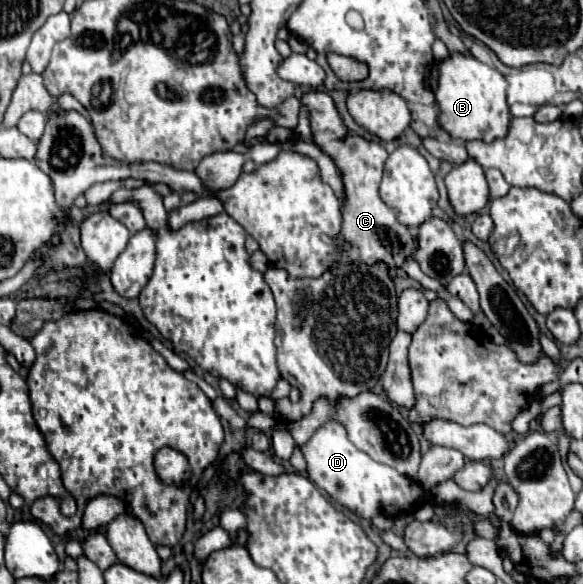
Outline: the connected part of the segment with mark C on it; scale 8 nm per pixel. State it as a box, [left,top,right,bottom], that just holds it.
[302,92,416,268]

